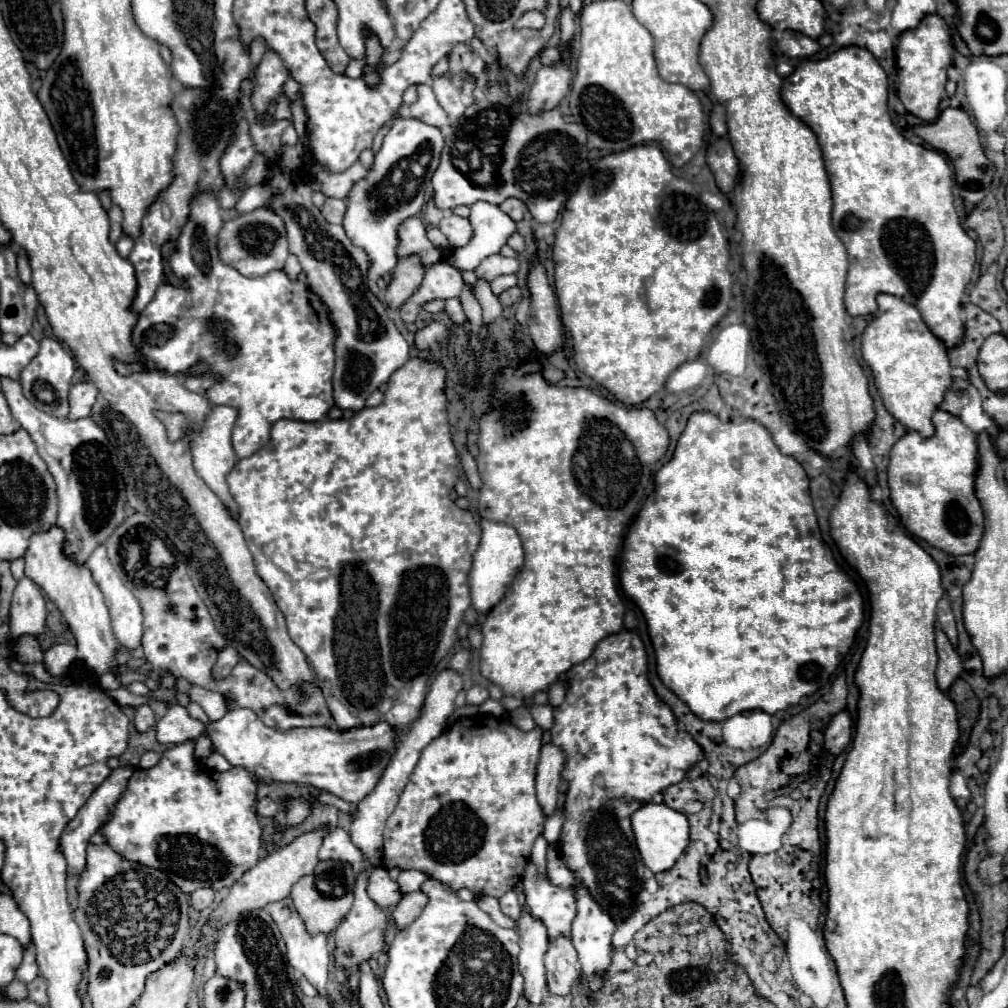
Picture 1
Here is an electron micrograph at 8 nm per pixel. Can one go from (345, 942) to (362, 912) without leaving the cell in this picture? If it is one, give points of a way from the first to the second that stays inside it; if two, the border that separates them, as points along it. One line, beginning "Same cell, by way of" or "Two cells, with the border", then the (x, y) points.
Same cell, by way of (362, 920)

